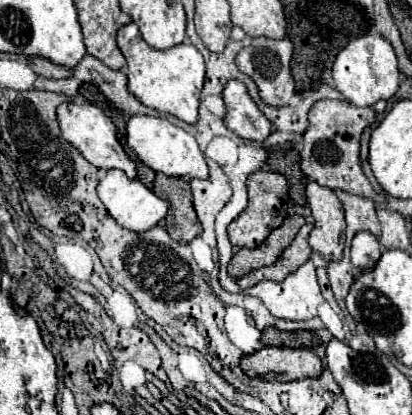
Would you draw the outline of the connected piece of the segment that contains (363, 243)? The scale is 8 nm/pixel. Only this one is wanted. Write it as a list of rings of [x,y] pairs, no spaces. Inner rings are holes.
[[[356,232],[354,240],[352,240],[352,248],[350,248],[350,256],[352,256],[352,264],[358,270],[370,270],[370,266],[374,266],[374,262],[378,262],[382,250],[380,250],[380,242],[372,232]]]

